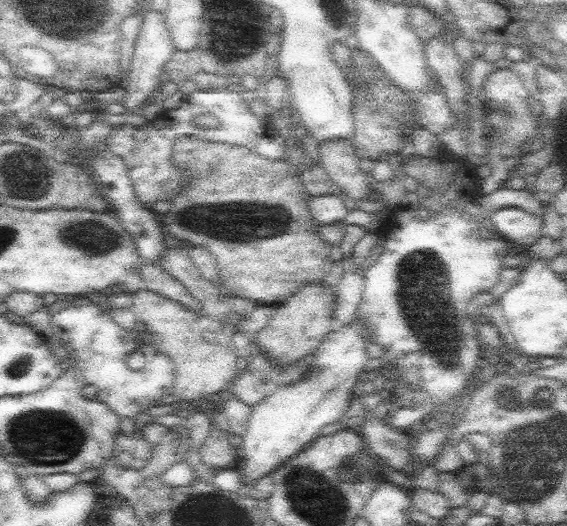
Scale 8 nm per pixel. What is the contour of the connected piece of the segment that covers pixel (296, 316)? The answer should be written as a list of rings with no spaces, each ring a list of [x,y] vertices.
[[[321,281],[305,285],[283,305],[277,306],[271,321],[252,339],[277,366],[293,366],[303,358],[316,354],[327,334],[335,330],[335,300],[336,289],[333,290],[333,287],[321,286]]]

